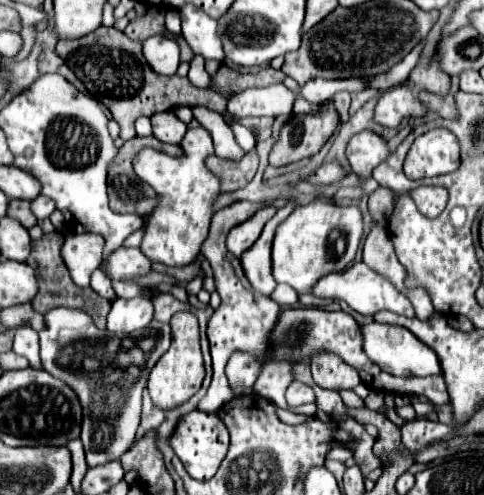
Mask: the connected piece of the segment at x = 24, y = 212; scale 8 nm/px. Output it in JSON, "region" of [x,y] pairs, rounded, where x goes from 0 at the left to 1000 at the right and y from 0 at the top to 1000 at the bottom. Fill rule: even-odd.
{"region":[[[21,406],[17,438],[37,442],[54,463],[62,463],[62,459],[70,459],[79,451],[70,430],[62,426],[62,406]]]}

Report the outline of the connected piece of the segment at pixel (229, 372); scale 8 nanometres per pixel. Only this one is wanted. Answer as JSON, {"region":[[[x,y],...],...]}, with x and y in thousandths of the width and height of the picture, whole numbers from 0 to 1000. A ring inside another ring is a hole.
{"region":[[[504,713],[479,717],[479,725],[467,737],[467,762],[475,770],[475,786],[483,802],[517,798],[533,754],[537,754],[537,737],[529,725]]]}

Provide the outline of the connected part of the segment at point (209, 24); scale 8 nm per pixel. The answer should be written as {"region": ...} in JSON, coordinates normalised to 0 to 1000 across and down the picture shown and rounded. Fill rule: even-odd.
{"region":[[[380,10],[372,18],[372,34],[376,75],[397,95],[397,103],[405,111],[417,111],[421,119],[446,119],[459,127],[463,103],[450,75],[450,42],[401,10]]]}

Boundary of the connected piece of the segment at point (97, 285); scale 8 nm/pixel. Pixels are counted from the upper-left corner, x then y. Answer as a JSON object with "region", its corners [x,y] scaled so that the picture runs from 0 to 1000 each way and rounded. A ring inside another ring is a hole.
{"region":[[[198,543],[198,547],[190,552],[190,572],[186,572],[186,580],[190,580],[207,600],[215,600],[215,604],[223,604],[223,608],[236,608],[236,604],[240,604],[240,592],[236,592],[236,584],[231,584],[231,568],[219,560],[219,552],[215,552],[211,543]]]}

